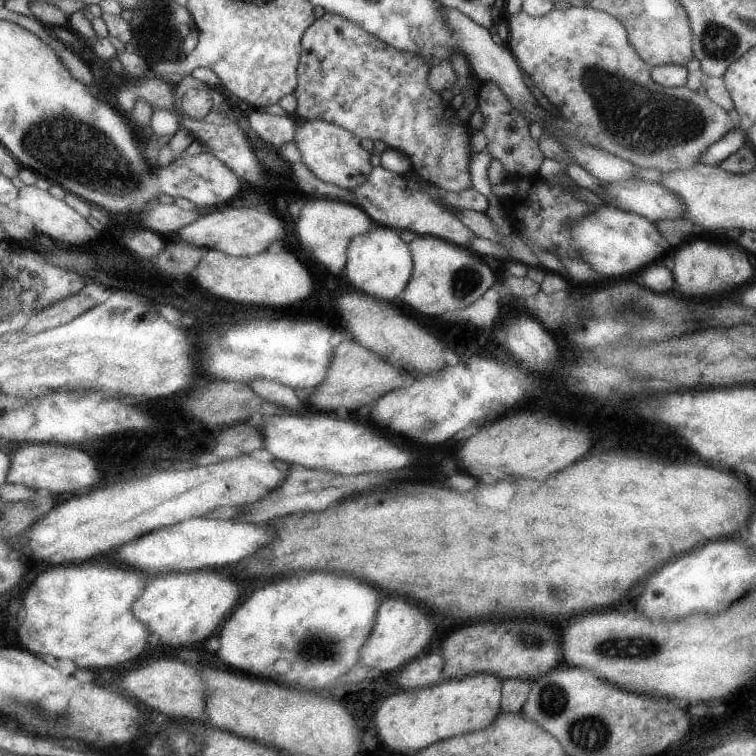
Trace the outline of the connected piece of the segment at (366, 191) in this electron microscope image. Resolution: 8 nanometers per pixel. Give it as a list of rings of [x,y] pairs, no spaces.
[[[379,166],[372,168],[366,180],[351,191],[355,201],[354,205],[362,209],[369,216],[369,219],[377,225],[399,231],[407,230],[415,235],[441,238],[446,242],[470,249],[469,239],[474,235],[458,220],[457,211],[467,210],[485,213],[488,208],[485,196],[471,188],[458,192],[437,189],[438,197],[434,199],[420,188],[417,179],[407,177],[408,174],[395,174],[395,172],[389,172]]]

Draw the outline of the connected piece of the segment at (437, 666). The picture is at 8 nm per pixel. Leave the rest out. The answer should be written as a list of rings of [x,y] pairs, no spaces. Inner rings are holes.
[[[425,650],[402,667],[397,676],[397,684],[404,690],[435,685],[443,680],[443,668],[442,656]]]

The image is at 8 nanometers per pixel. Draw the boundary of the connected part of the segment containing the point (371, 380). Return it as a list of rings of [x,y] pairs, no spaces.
[[[348,337],[333,348],[329,371],[325,379],[313,388],[313,394],[309,396],[309,404],[307,405],[314,412],[322,411],[323,413],[333,412],[335,408],[341,406],[341,408],[349,410],[347,414],[350,414],[357,410],[359,406],[362,407],[371,404],[370,402],[376,402],[391,390],[410,386],[415,378],[413,373],[391,365],[381,356],[374,354],[371,350],[364,348]]]

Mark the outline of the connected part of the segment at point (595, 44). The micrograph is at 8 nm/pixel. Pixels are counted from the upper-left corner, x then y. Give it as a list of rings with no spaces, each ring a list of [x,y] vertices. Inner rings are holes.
[[[586,5],[581,8],[569,7],[565,10],[551,10],[548,14],[539,17],[531,17],[526,13],[520,11],[518,14],[507,16],[507,26],[509,30],[509,39],[507,39],[507,47],[512,56],[516,59],[516,62],[520,66],[520,69],[525,72],[531,79],[533,79],[534,85],[541,91],[549,103],[551,103],[559,112],[559,116],[551,116],[549,112],[546,112],[548,123],[551,123],[556,132],[551,135],[543,130],[543,134],[538,140],[538,146],[542,156],[545,159],[553,160],[559,165],[564,166],[571,161],[570,157],[565,153],[564,147],[556,140],[557,135],[565,135],[566,137],[576,137],[578,140],[584,141],[590,146],[599,148],[606,151],[608,154],[617,156],[618,158],[628,161],[636,168],[655,168],[661,173],[667,173],[668,171],[684,170],[695,165],[701,152],[707,149],[711,144],[720,140],[729,131],[737,129],[737,125],[733,125],[727,112],[714,104],[701,90],[691,91],[686,86],[681,87],[663,87],[656,84],[650,78],[650,70],[641,61],[641,58],[633,51],[633,48],[629,45],[626,31],[624,27],[613,16],[606,14],[602,11],[597,11],[587,7]]]

